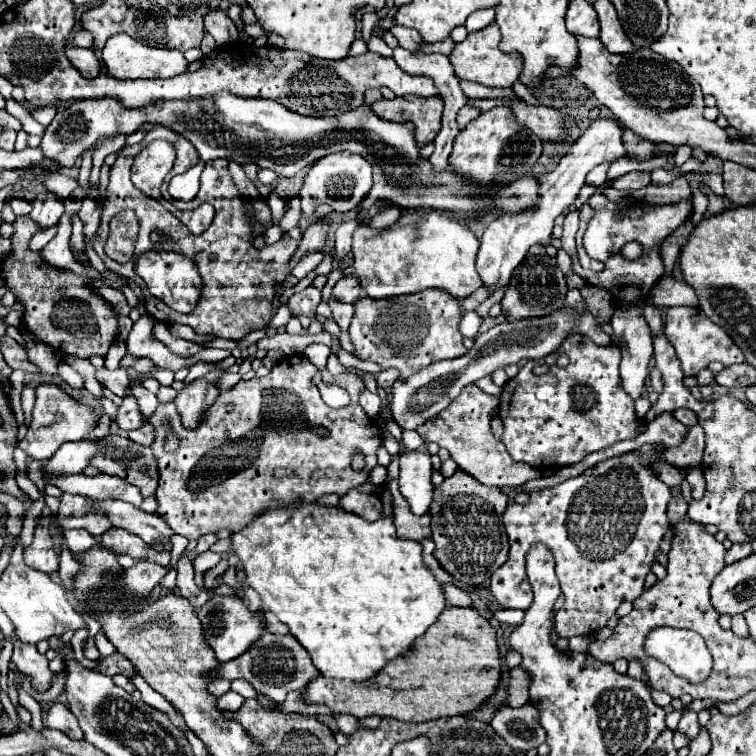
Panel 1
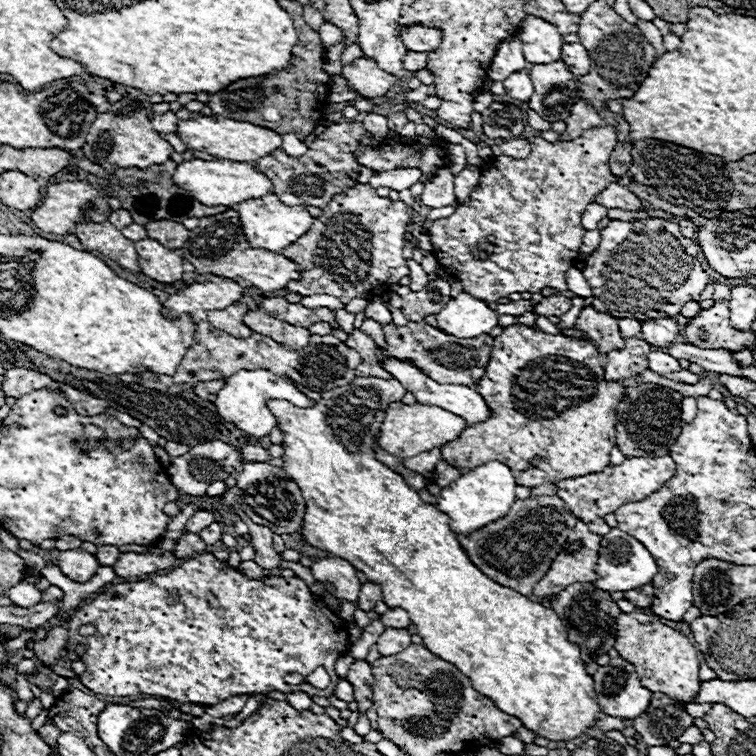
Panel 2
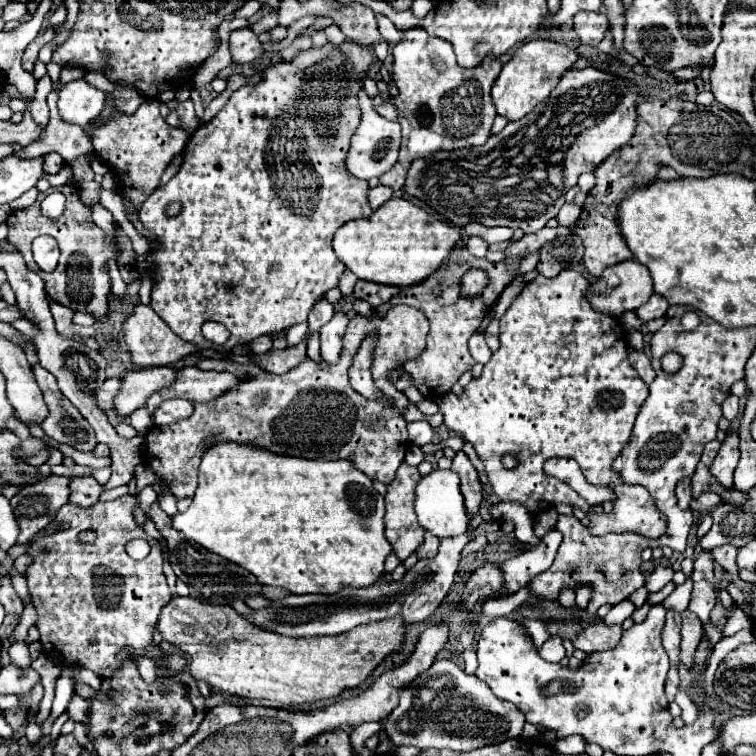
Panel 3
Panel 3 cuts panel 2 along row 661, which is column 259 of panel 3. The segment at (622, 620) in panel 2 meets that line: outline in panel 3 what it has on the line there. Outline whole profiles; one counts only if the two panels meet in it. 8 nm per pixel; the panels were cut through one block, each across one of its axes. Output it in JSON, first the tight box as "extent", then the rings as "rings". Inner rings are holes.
{"extent":[156,596,404,706],"rings":[[[174,596],[172,602],[168,602],[160,610],[156,630],[166,642],[176,646],[184,658],[190,660],[188,672],[192,674],[192,678],[206,682],[210,688],[214,688],[220,694],[234,694],[244,698],[266,698],[282,706],[324,700],[330,696],[338,696],[344,688],[354,688],[362,684],[366,676],[384,660],[384,656],[388,652],[398,650],[404,640],[404,620],[400,616],[360,624],[354,630],[338,636],[288,638],[252,624],[230,606],[214,606],[214,604],[198,602],[190,596]]]}

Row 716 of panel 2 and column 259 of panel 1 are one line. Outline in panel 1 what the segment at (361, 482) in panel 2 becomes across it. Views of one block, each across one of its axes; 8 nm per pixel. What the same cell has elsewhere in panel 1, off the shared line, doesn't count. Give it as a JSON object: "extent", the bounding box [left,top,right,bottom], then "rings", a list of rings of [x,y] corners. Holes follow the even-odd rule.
{"extent":[232,502,448,682],"rings":[[[298,502],[298,506],[292,504],[290,508],[274,508],[274,510],[260,514],[258,518],[254,518],[252,524],[248,524],[244,530],[232,534],[232,550],[236,552],[236,556],[240,558],[240,562],[244,566],[248,584],[260,594],[262,606],[268,612],[276,614],[276,618],[290,628],[290,634],[308,650],[312,664],[318,668],[318,672],[328,676],[328,678],[342,678],[342,680],[352,680],[352,682],[364,682],[368,678],[374,678],[388,662],[406,656],[412,650],[416,638],[420,638],[448,606],[446,596],[444,596],[444,586],[434,578],[434,574],[430,572],[430,568],[422,560],[420,542],[398,538],[392,518],[380,518],[376,522],[368,522],[356,514],[342,512],[336,506],[326,508],[326,506],[320,506],[316,502],[312,502],[312,504]]]}

